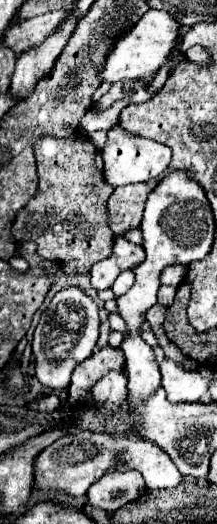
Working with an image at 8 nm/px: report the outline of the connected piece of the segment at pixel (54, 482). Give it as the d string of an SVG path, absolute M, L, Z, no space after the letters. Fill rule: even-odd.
M71 432L53 442L37 456L35 482L41 490L59 490L71 496L83 496L93 482L103 478L111 468L117 468L119 460L125 468L139 470L149 488L173 488L181 484L181 472L155 442L143 438L113 438L105 432ZM47 472L53 472L51 480L45 478Z

